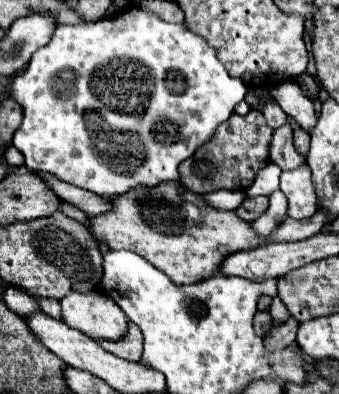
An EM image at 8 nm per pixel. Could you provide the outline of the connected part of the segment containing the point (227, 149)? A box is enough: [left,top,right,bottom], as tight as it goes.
[179,108,273,194]

